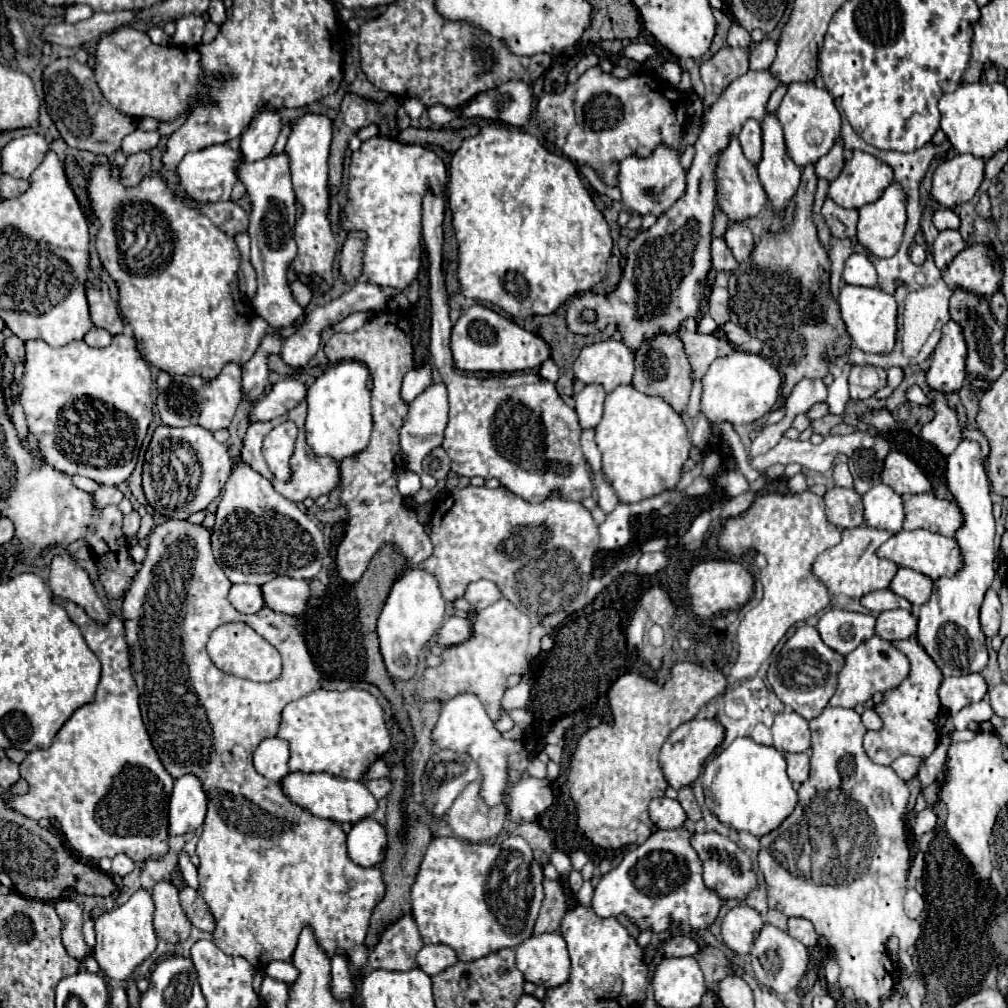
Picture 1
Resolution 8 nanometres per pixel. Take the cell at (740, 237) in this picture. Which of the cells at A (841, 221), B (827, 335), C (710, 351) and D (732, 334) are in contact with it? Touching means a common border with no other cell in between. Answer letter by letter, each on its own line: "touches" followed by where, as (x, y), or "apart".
A: apart
B: touches (749, 253)
C: apart
D: apart

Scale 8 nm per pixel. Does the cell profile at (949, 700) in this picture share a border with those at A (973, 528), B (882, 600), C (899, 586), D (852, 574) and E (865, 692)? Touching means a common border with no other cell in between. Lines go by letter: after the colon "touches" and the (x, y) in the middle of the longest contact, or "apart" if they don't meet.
A: touches (961, 675)
B: apart
C: apart
D: apart
E: apart

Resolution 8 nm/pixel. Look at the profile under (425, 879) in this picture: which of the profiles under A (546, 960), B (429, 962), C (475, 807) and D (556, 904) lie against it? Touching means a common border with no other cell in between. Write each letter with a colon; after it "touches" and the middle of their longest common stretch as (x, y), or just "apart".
A: touches (523, 940)
B: touches (446, 945)
C: touches (467, 840)
D: touches (541, 904)

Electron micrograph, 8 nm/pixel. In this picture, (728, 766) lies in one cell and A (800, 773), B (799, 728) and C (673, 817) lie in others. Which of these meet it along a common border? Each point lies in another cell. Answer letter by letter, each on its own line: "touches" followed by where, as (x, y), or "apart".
A: touches (787, 773)
B: touches (777, 749)
C: apart

